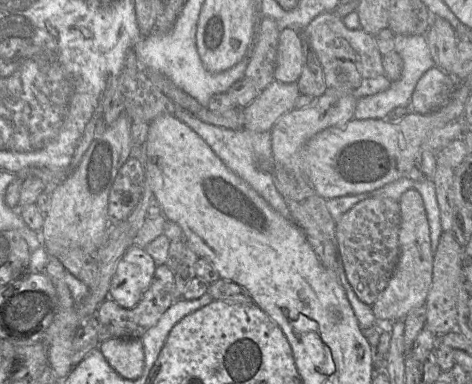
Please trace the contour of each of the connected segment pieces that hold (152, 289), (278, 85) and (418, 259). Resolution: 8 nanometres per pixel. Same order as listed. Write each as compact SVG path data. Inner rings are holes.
M167 265L155 268L151 284L144 292L139 303L130 309L119 306L113 299L105 299L95 314L98 322L108 328L112 338L141 339L143 335L157 324L161 316L174 302L174 274Z
M273 81L243 108L243 129L258 133L270 131L283 115L295 109L300 95L296 82Z
M409 189L398 202L401 211L399 257L387 287L371 305L377 321L404 319L412 310L425 304L432 284L434 252L431 248L430 227L423 198L418 191Z

